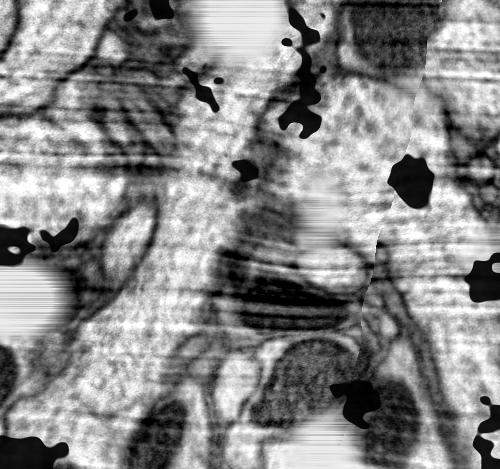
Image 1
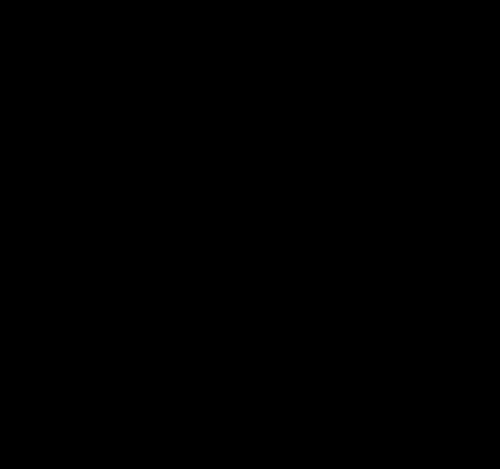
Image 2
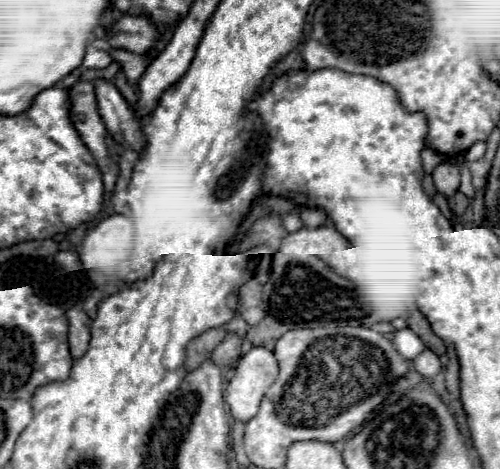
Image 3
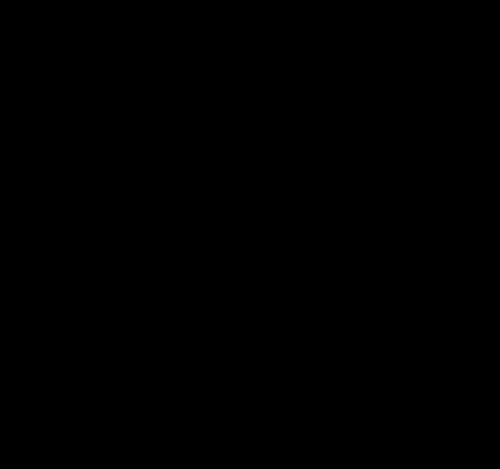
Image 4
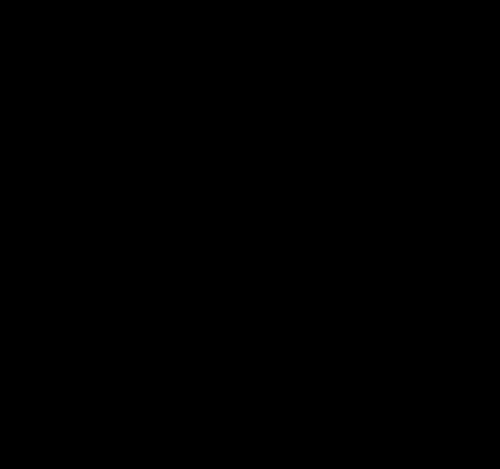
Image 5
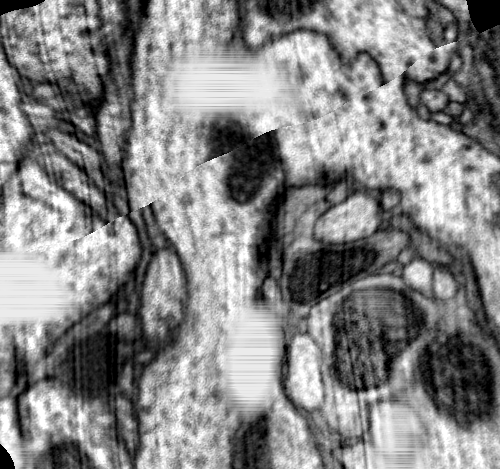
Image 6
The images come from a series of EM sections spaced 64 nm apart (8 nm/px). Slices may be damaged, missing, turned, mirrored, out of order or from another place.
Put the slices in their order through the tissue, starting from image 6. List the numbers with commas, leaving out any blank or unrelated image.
6, 3, 1

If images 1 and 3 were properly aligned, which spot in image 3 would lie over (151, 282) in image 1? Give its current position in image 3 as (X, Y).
(173, 274)

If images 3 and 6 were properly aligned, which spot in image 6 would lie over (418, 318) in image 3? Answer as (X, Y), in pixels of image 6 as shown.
(418, 240)

